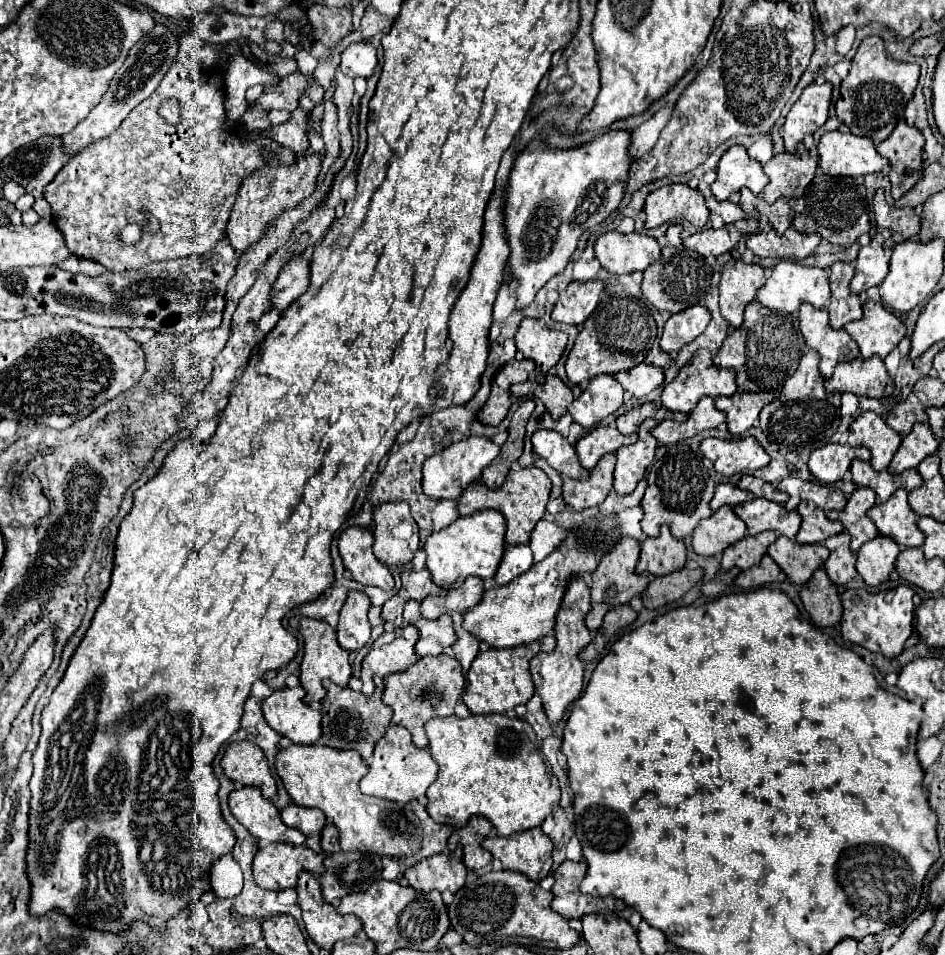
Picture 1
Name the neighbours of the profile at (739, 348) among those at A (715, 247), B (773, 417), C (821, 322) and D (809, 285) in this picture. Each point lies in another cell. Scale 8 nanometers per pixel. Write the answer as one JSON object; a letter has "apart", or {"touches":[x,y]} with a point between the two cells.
{"A":"apart","B":{"touches":[793,373]},"C":{"touches":[800,331]},"D":{"touches":[773,309]}}

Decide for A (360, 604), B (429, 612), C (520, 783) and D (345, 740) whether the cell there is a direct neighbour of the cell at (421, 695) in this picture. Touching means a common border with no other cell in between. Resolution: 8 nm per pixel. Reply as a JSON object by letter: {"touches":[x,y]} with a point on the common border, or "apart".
{"A":"apart","B":"apart","C":{"touches":[428,720]},"D":{"touches":[384,702]}}

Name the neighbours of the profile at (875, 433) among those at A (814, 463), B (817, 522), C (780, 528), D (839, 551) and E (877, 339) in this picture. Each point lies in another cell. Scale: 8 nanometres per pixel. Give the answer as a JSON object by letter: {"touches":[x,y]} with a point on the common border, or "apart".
{"A":{"touches":[861,446]},"B":"apart","C":"apart","D":"apart","E":"apart"}

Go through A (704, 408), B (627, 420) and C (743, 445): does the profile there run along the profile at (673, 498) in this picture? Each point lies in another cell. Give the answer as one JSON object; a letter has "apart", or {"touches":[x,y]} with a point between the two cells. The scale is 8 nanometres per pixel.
{"A":{"touches":[703,431]},"B":"apart","C":{"touches":[707,458]}}

